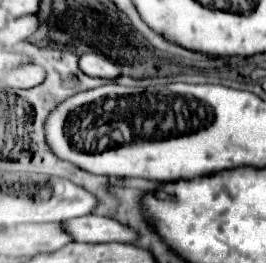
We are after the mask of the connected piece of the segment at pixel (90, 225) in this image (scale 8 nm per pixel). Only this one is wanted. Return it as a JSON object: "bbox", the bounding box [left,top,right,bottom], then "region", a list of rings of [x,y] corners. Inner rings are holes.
{"bbox":[62,216,136,242],"region":[[[82,216],[62,222],[62,228],[76,242],[132,242],[136,234],[120,222],[104,216]]]}

